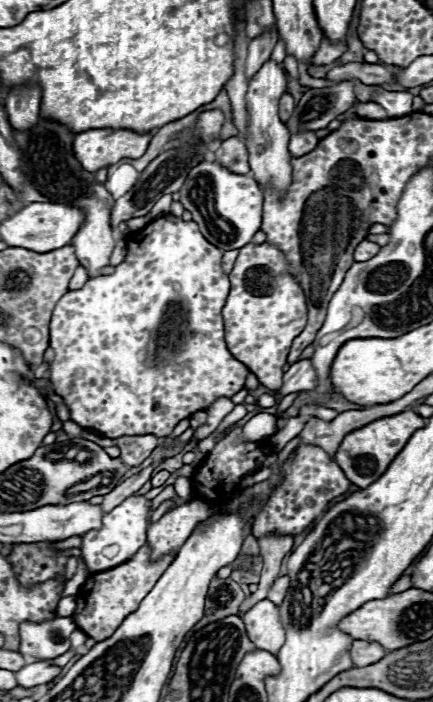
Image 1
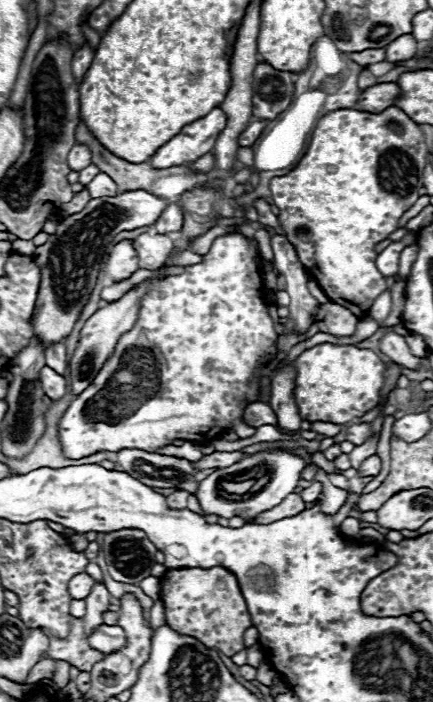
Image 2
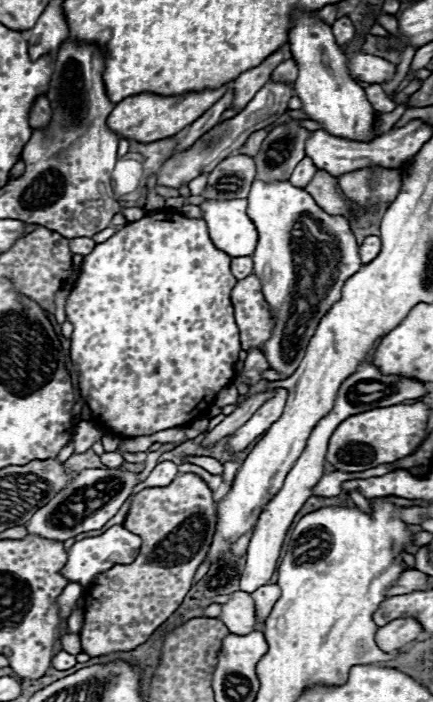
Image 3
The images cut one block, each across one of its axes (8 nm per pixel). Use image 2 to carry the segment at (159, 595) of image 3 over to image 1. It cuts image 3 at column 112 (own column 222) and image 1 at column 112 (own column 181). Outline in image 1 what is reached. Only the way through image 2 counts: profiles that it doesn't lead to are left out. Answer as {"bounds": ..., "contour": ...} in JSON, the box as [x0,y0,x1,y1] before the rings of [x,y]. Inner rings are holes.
{"bounds":[74,546,172,642],"contour":[[[142,546],[138,550],[138,554],[134,558],[130,558],[128,562],[124,562],[112,570],[96,572],[94,576],[90,576],[82,584],[82,588],[76,596],[78,606],[74,612],[74,620],[76,620],[78,628],[98,642],[110,638],[110,634],[114,634],[114,630],[122,624],[122,620],[140,606],[142,598],[152,590],[154,582],[162,576],[162,572],[168,568],[170,562],[172,562],[172,558],[160,558],[160,560],[152,562],[150,548]]]}

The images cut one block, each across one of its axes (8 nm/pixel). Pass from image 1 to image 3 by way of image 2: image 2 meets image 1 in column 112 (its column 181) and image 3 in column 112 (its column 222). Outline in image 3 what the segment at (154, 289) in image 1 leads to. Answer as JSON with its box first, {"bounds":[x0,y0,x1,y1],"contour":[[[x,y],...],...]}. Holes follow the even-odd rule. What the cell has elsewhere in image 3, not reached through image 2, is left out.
{"bounds":[66,212,240,436],"contour":[[[156,212],[148,214],[136,222],[128,222],[122,230],[118,230],[112,238],[108,238],[102,244],[96,244],[96,248],[84,256],[80,266],[80,276],[66,300],[66,318],[74,324],[72,332],[72,346],[70,356],[74,362],[74,370],[78,372],[78,388],[80,394],[88,398],[88,406],[94,414],[94,418],[106,426],[110,432],[120,436],[150,436],[154,432],[184,426],[196,418],[200,418],[212,404],[216,394],[228,386],[234,380],[234,364],[238,360],[240,352],[240,334],[238,326],[234,322],[234,308],[230,302],[230,292],[236,286],[236,278],[230,272],[230,256],[222,250],[218,250],[210,236],[204,220],[184,218],[180,214],[172,212]]]}

